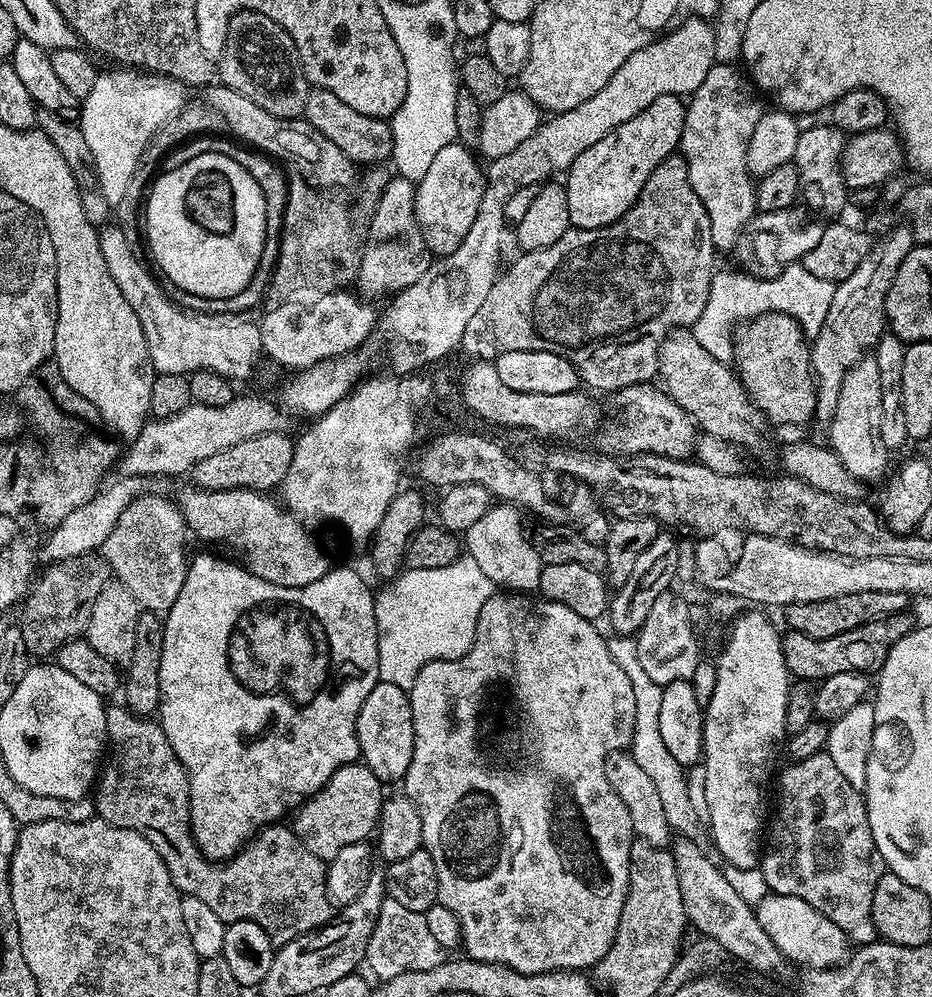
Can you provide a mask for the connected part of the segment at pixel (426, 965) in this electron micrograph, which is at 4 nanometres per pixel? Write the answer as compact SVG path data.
M387 896L384 898L378 912L378 920L375 922L374 933L367 943L364 963L379 981L393 980L398 974L432 970L444 964L447 956L446 949L431 936L424 913L409 910Z

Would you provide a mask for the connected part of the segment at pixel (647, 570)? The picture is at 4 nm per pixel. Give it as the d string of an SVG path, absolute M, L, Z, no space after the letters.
M661 530L638 554L638 562L634 562L634 570L630 573L630 578L618 589L615 589L611 597L606 620L612 623L611 631L618 636L632 636L639 632L642 622L646 622L646 614L650 614L650 609L654 606L658 594L669 591L673 587L672 579L676 576L676 567L680 564L680 544L668 530Z

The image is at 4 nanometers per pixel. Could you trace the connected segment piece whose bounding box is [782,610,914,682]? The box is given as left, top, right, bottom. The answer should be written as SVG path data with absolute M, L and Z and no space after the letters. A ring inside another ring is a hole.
M908 610L895 612L881 620L866 622L854 630L846 630L846 634L834 634L834 638L810 638L810 634L785 631L782 636L782 654L789 677L800 682L819 682L834 674L875 673L886 662L894 642L912 632L914 621L910 613Z

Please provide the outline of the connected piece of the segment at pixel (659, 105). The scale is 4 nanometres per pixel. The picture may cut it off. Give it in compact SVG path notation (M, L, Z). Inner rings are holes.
M659 96L646 106L634 118L622 122L606 138L601 138L590 146L590 150L582 150L578 158L568 167L566 173L566 206L570 206L570 222L574 228L585 228L594 230L602 226L608 226L614 223L618 218L622 218L632 209L638 194L642 194L642 186L646 186L646 178L654 174L656 167L670 155L673 155L679 149L680 135L684 129L684 114L686 104L679 96Z

